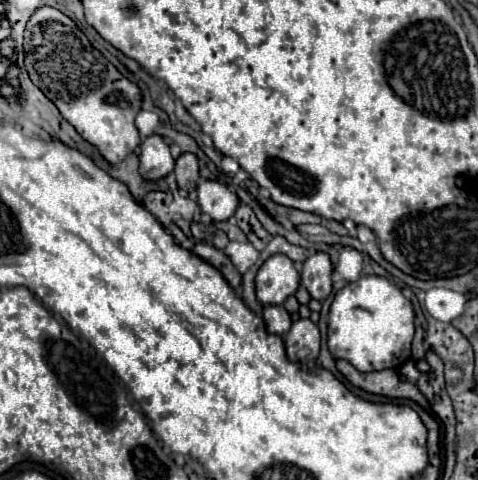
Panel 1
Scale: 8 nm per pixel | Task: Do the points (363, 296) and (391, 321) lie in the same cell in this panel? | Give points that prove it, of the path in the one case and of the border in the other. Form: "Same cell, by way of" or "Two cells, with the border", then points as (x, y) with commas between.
Same cell, by way of (380, 306)

